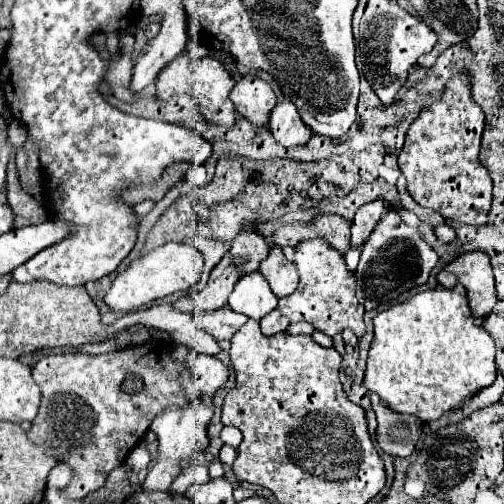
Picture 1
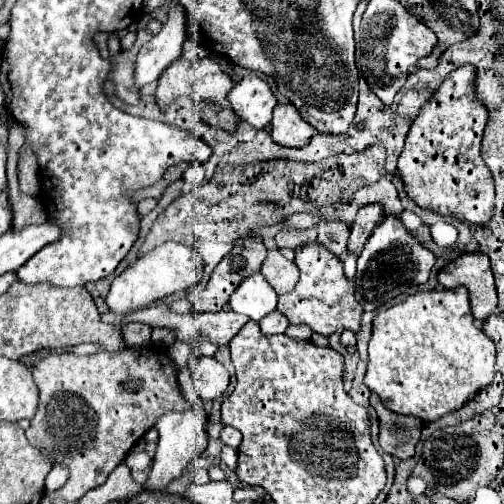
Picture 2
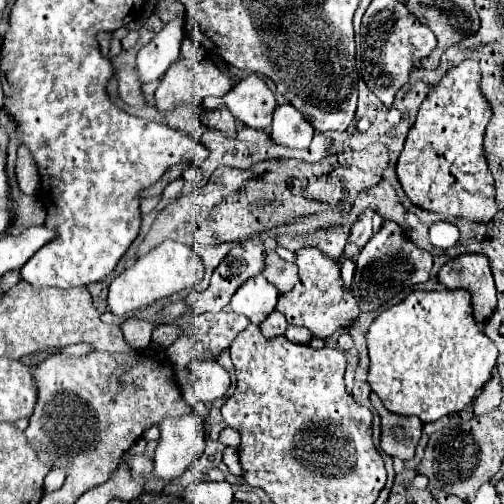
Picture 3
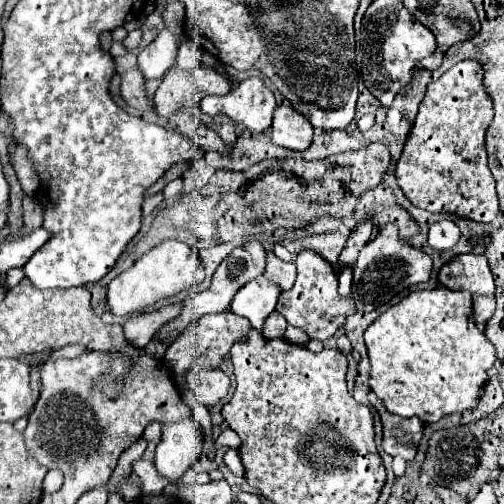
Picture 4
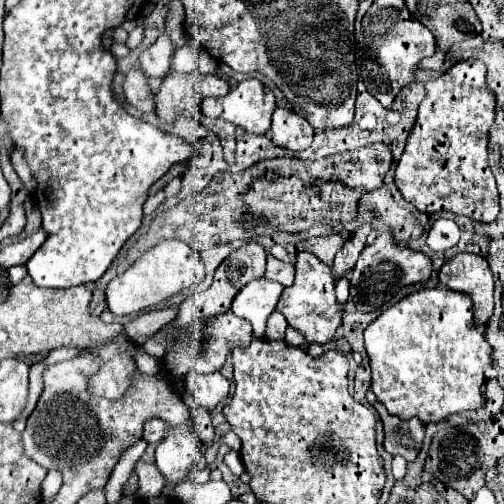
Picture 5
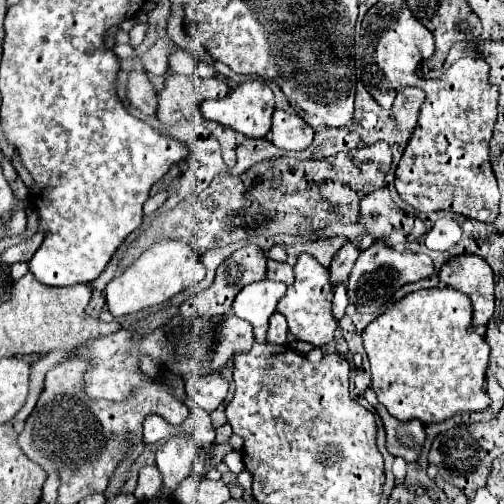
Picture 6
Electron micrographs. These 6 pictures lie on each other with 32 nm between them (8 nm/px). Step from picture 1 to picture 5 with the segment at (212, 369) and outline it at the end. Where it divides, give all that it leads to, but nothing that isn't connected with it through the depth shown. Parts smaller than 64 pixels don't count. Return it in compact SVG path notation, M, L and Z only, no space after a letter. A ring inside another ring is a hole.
M192 370L186 378L186 386L188 386L188 392L194 394L194 398L200 406L204 406L206 410L212 410L228 396L230 380L226 376L222 376L220 372L196 374Z

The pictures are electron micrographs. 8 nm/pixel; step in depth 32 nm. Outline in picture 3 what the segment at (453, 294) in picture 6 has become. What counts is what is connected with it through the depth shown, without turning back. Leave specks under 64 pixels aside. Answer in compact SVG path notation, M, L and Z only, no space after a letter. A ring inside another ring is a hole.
M430 290L412 292L400 304L384 310L376 316L368 330L368 386L378 394L382 404L400 416L418 416L422 422L436 422L444 414L458 412L472 404L478 390L492 380L496 364L496 344L476 326L472 316L470 296L466 290Z

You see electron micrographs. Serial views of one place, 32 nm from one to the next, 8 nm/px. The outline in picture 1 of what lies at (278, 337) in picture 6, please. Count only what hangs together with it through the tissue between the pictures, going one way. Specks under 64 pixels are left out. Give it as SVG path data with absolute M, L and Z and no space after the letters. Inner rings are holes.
M272 310L272 314L268 314L260 320L260 328L266 336L274 336L278 332L284 332L288 328L288 324L290 324L290 320L284 314L280 314L278 310Z

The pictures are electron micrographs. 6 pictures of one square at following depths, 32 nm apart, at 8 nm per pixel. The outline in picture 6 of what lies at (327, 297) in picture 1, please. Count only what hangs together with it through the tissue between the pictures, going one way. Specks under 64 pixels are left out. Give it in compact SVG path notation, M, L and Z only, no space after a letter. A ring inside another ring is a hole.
M300 254L298 262L294 266L296 280L292 286L288 286L286 294L278 302L278 312L286 316L290 332L296 334L300 340L310 342L314 346L324 346L334 340L334 332L338 328L338 320L332 314L332 298L334 290L330 284L330 270L318 260L314 260L310 254Z

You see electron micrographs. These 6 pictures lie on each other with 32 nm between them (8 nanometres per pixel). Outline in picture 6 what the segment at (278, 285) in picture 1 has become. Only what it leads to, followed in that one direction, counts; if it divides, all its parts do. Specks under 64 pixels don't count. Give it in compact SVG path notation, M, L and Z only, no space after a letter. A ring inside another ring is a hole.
M268 258L268 272L266 272L268 280L278 280L284 282L286 286L290 286L294 282L294 268L286 262L278 262Z

